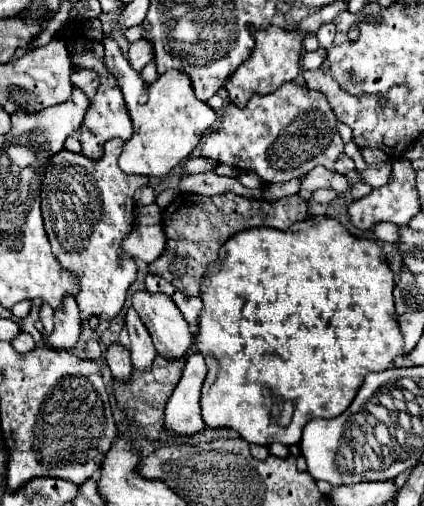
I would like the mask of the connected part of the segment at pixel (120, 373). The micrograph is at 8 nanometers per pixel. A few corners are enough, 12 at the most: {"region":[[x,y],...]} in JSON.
{"region":[[113,343],[107,347],[105,359],[115,379],[127,381],[131,353]]}

